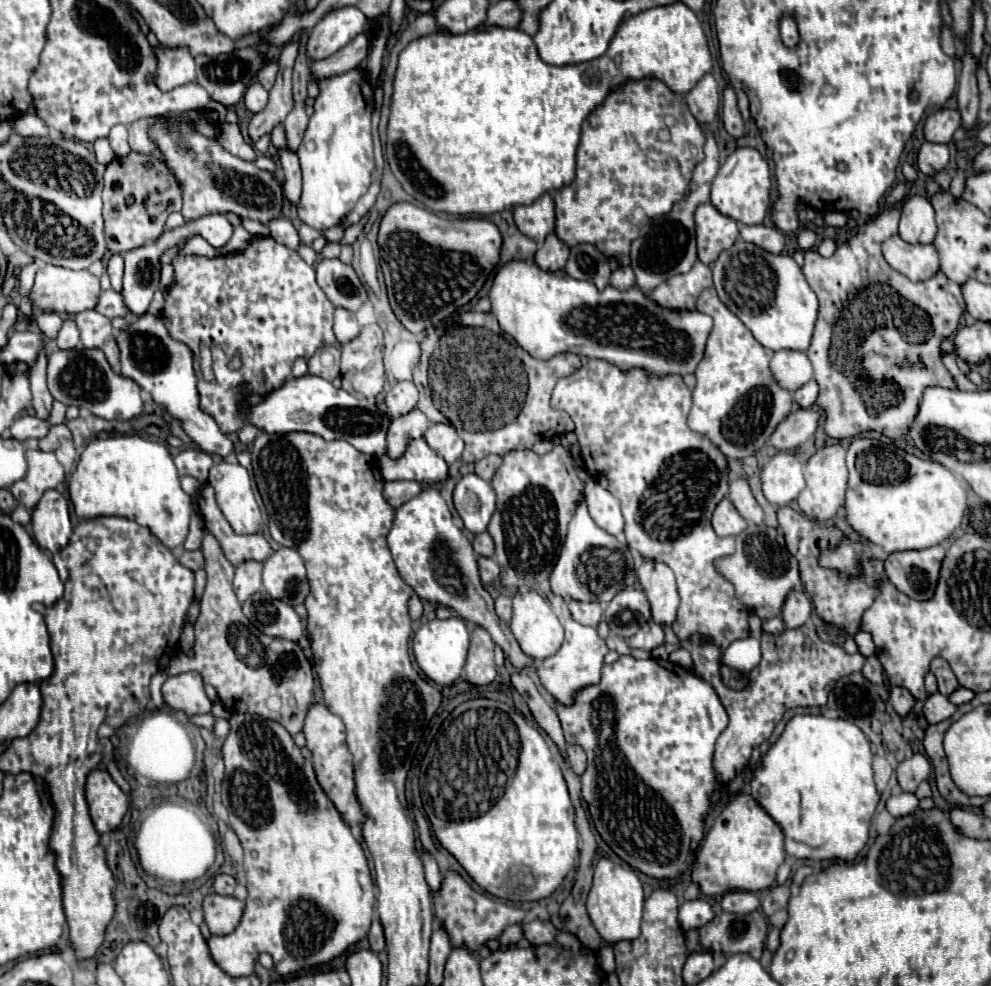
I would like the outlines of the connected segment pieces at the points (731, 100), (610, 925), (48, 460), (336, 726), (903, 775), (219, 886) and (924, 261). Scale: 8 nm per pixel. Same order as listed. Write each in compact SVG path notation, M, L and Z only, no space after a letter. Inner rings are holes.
M726 85L724 93L722 93L722 121L724 121L724 129L732 137L742 137L744 135L744 121L742 121L742 115L738 111L736 93L730 85Z
M600 859L594 865L594 881L588 893L586 909L588 915L606 943L618 941L632 941L640 935L640 919L642 919L642 905L644 905L644 889L636 875L636 871L612 863L610 859Z
M30 449L26 451L26 461L28 461L28 475L22 481L16 481L10 487L10 493L24 507L34 509L44 491L56 489L56 485L64 481L66 473L54 453Z
M314 703L308 711L306 723L304 723L304 737L306 737L306 747L312 751L312 765L316 771L316 777L330 797L330 801L336 805L344 821L352 825L362 825L366 821L366 815L360 809L358 797L356 797L356 785L354 785L354 769L352 769L352 755L346 747L346 729L340 717L332 715L324 703Z
M914 753L910 759L904 759L898 769L896 769L896 775L898 775L898 783L902 787L902 791L910 791L914 793L916 787L928 779L932 767L930 767L930 761L920 755L920 753Z
M216 875L214 877L214 891L218 895L234 895L236 889L236 881L230 875Z
M894 235L882 245L882 249L886 261L910 281L926 281L940 271L934 245L912 245Z

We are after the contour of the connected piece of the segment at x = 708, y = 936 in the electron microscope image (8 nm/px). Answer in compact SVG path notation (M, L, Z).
M718 909L716 917L708 925L700 927L700 943L708 951L722 951L726 955L750 953L752 957L760 959L766 933L766 917L760 911L750 915L734 915Z

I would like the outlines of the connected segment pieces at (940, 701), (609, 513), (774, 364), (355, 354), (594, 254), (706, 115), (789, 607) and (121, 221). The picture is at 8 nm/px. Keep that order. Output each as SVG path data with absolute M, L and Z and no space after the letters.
M932 693L924 703L924 717L928 719L928 723L940 723L948 719L954 711L956 705L952 705L942 693Z
M598 483L586 485L586 503L592 519L610 535L620 535L624 529L624 517L620 513L620 501Z
M792 349L776 351L770 361L770 371L778 381L778 385L782 389L788 389L790 393L794 393L812 379L812 365L806 353Z
M366 325L358 337L342 345L342 389L354 397L374 397L384 389L384 365L382 365L384 335L382 329Z
M574 245L564 269L570 277L592 281L598 289L604 289L610 279L608 259L594 245Z
M706 73L694 89L690 89L686 97L686 103L692 111L692 115L698 119L698 123L708 125L712 123L712 119L718 113L718 105L720 105L720 93L718 93L718 83L714 81L714 77L710 73Z
M792 589L792 593L788 593L788 601L784 601L784 609L782 609L782 621L784 621L786 629L802 627L804 623L810 621L810 613L812 613L812 603L806 597L806 593L802 589Z
M134 151L108 163L108 169L104 173L102 201L104 237L106 247L112 253L126 253L146 243L154 243L164 231L166 217L172 211L182 209L182 193L172 171L156 157Z

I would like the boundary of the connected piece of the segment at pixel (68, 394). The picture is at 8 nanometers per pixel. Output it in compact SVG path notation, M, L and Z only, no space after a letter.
M56 349L48 357L48 389L54 399L64 405L86 407L94 415L102 419L130 421L142 413L144 401L140 395L138 383L128 377L116 375L108 365L106 357L98 349L82 349L82 351L60 351Z

